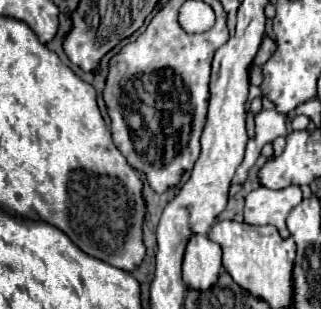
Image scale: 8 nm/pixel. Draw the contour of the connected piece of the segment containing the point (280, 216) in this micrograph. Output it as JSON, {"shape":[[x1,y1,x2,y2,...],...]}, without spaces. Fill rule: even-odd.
{"shape":[[289,186,283,190,257,188,245,198,245,222,255,226,271,224,279,230,281,238,289,238,289,230,285,226,285,218,301,202,301,188]]}

